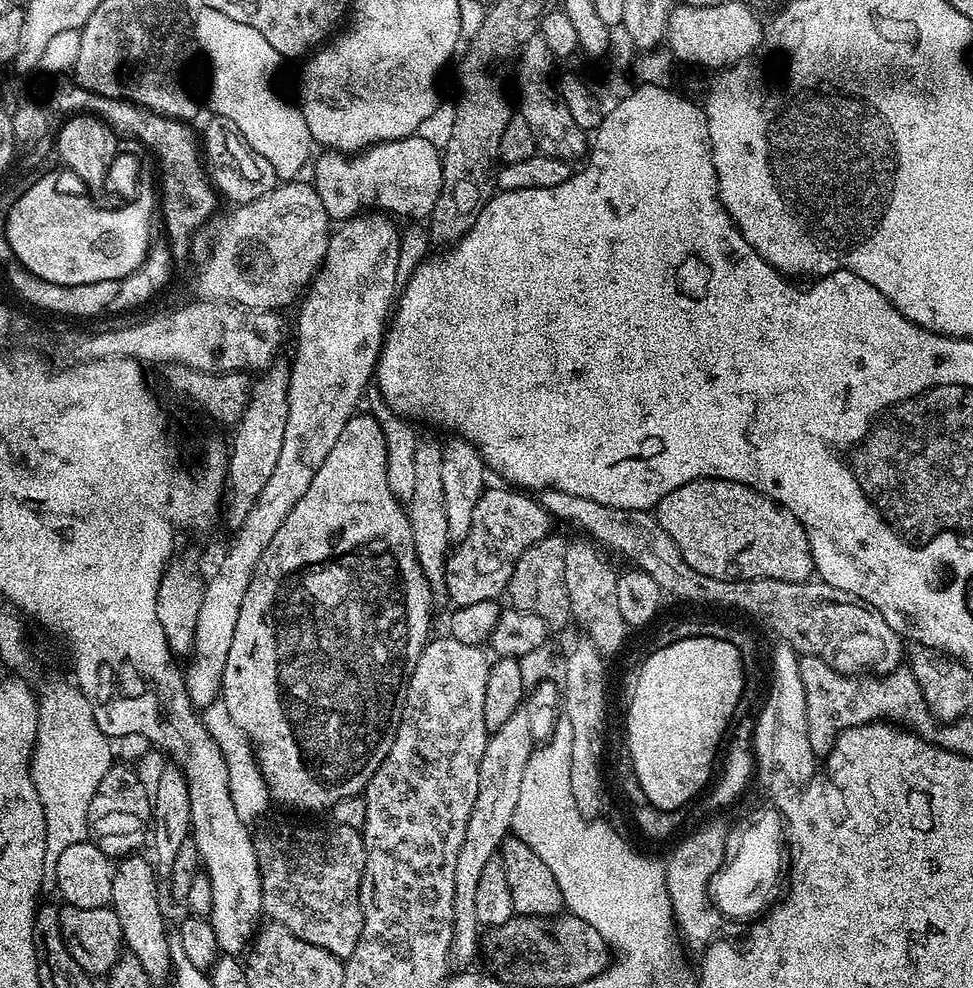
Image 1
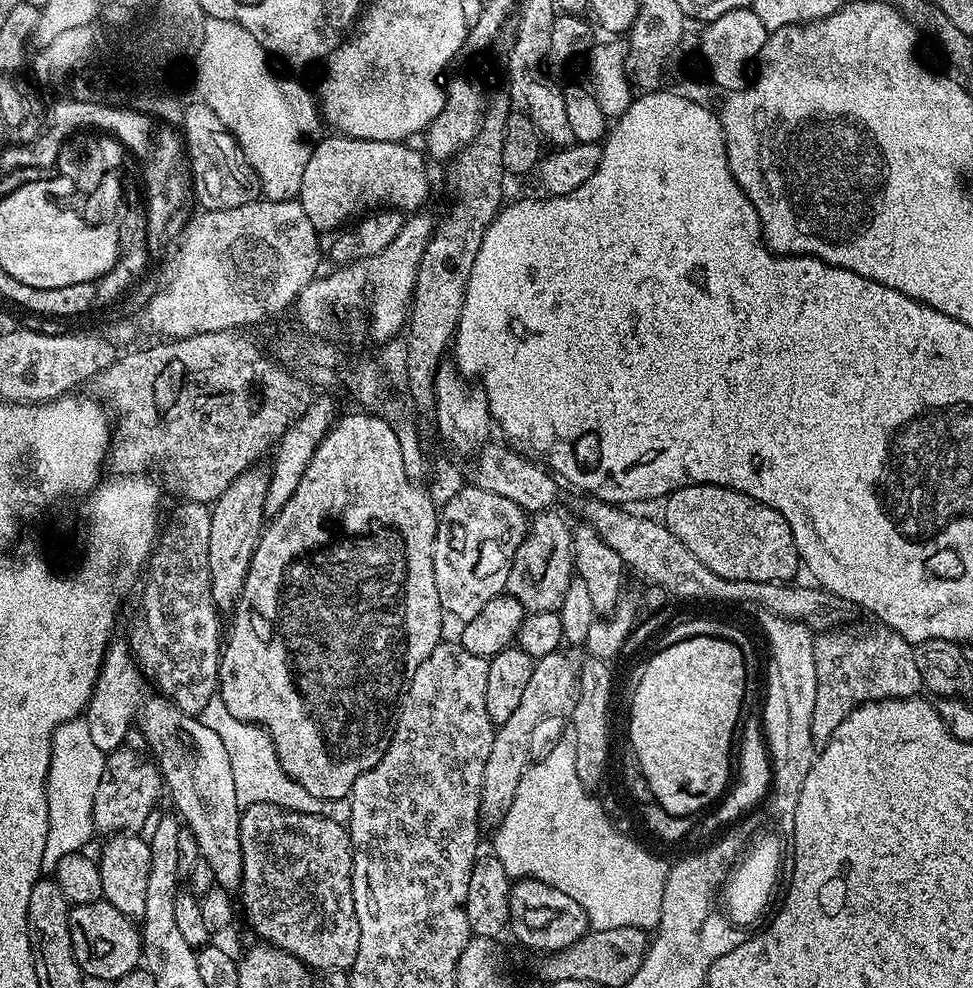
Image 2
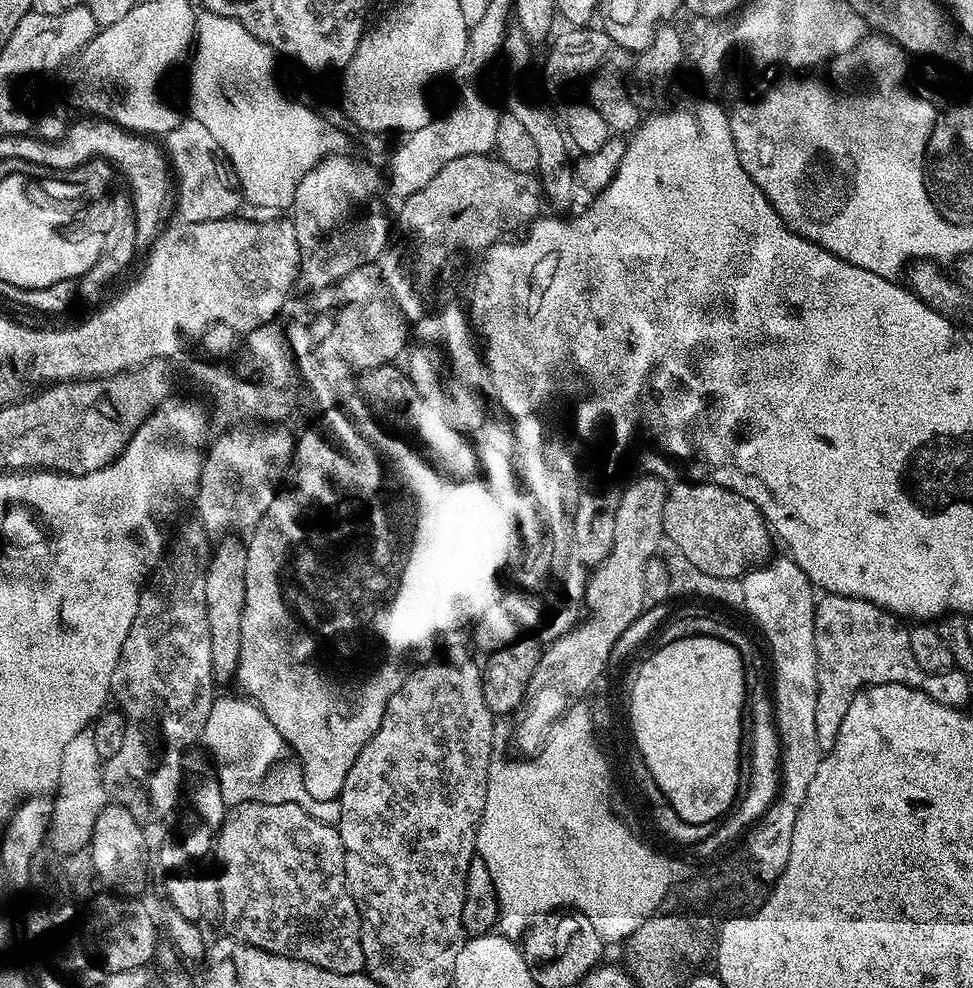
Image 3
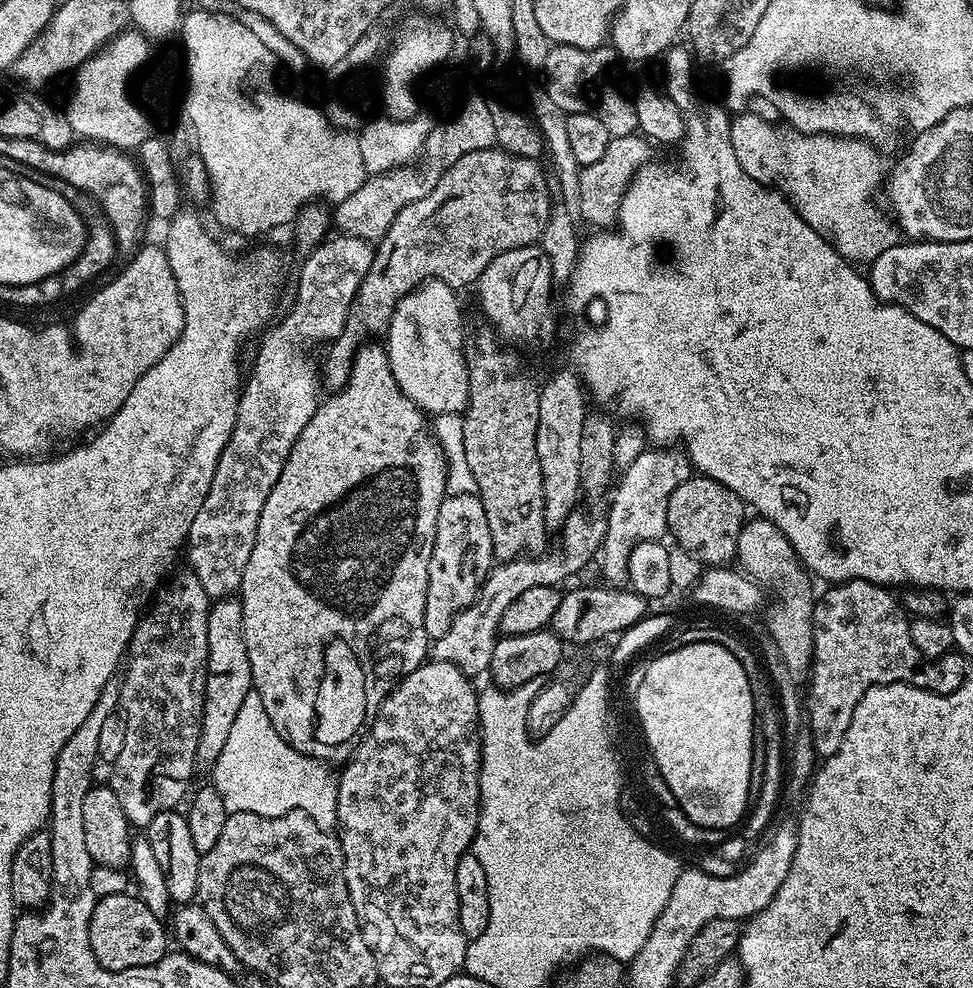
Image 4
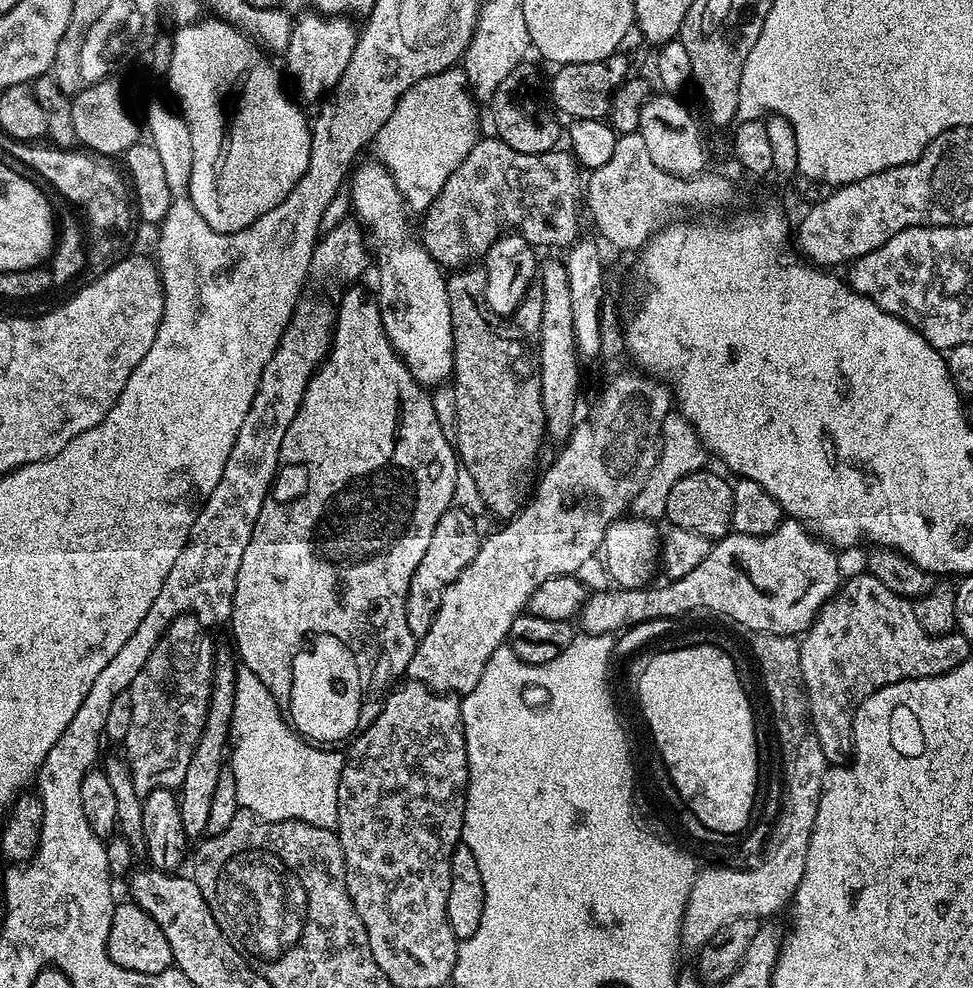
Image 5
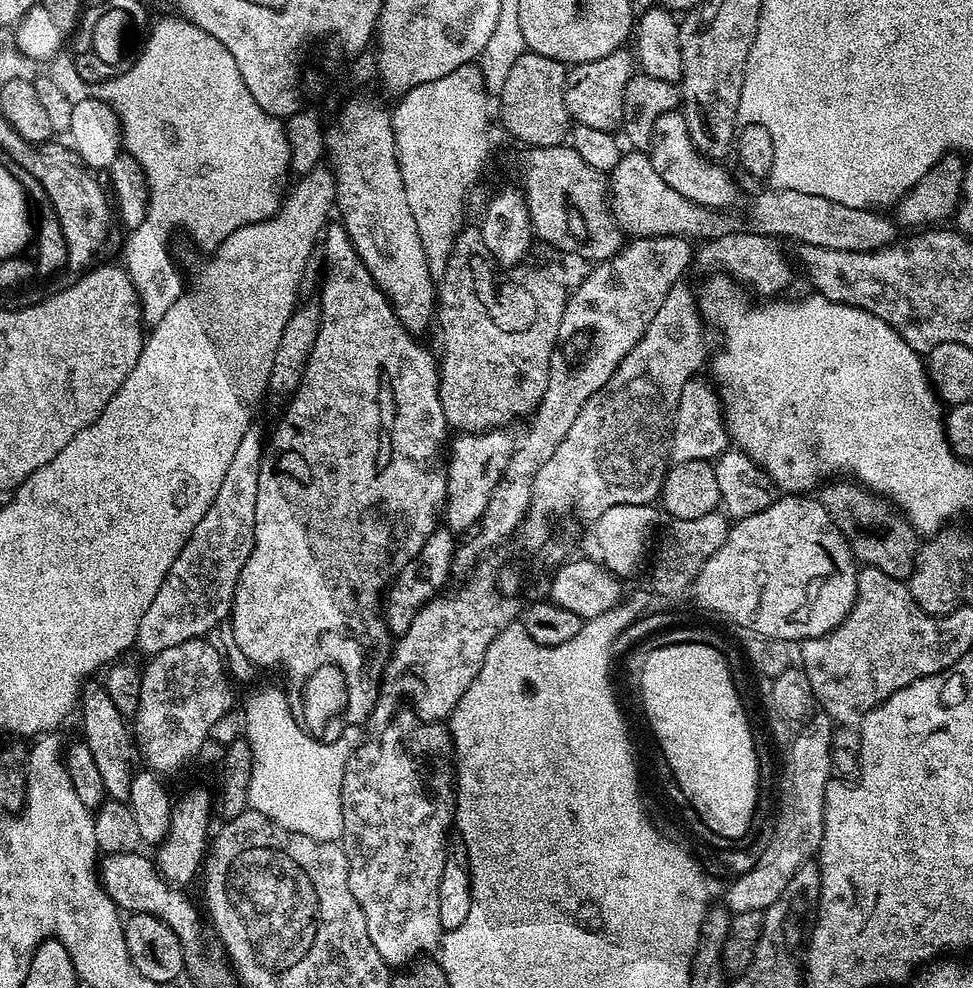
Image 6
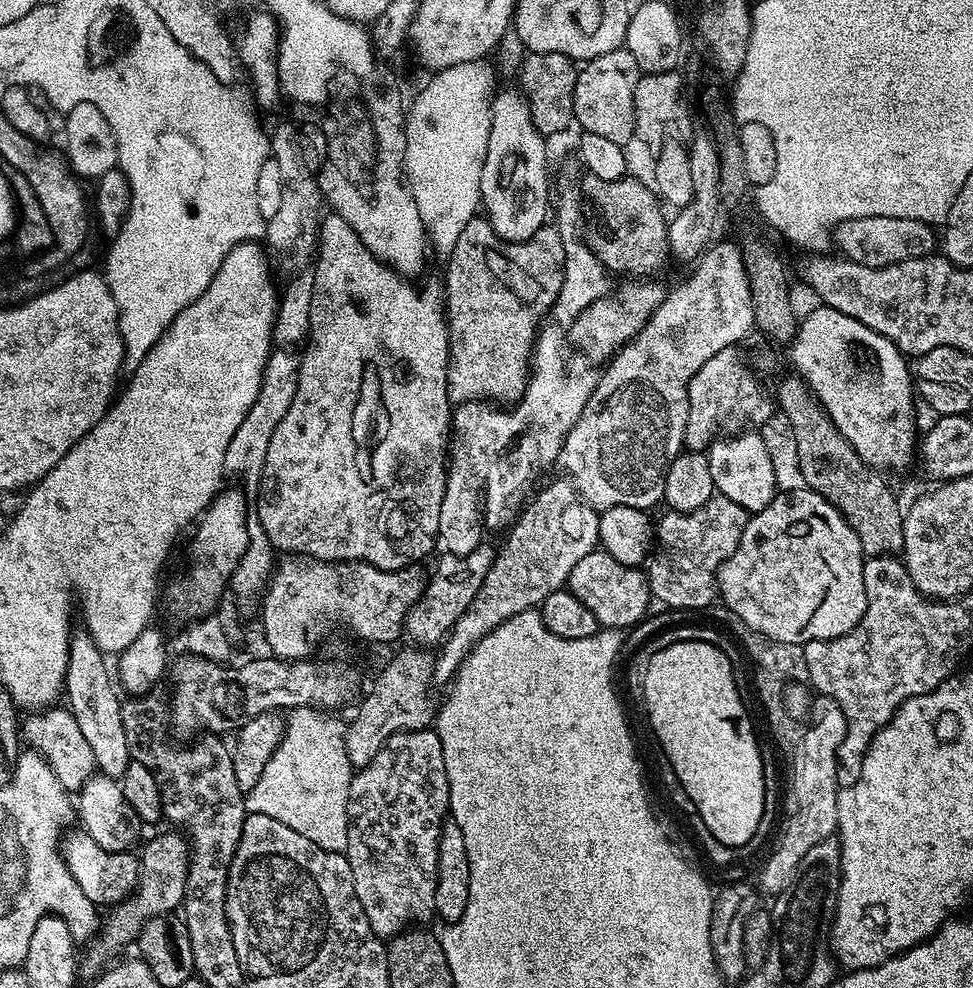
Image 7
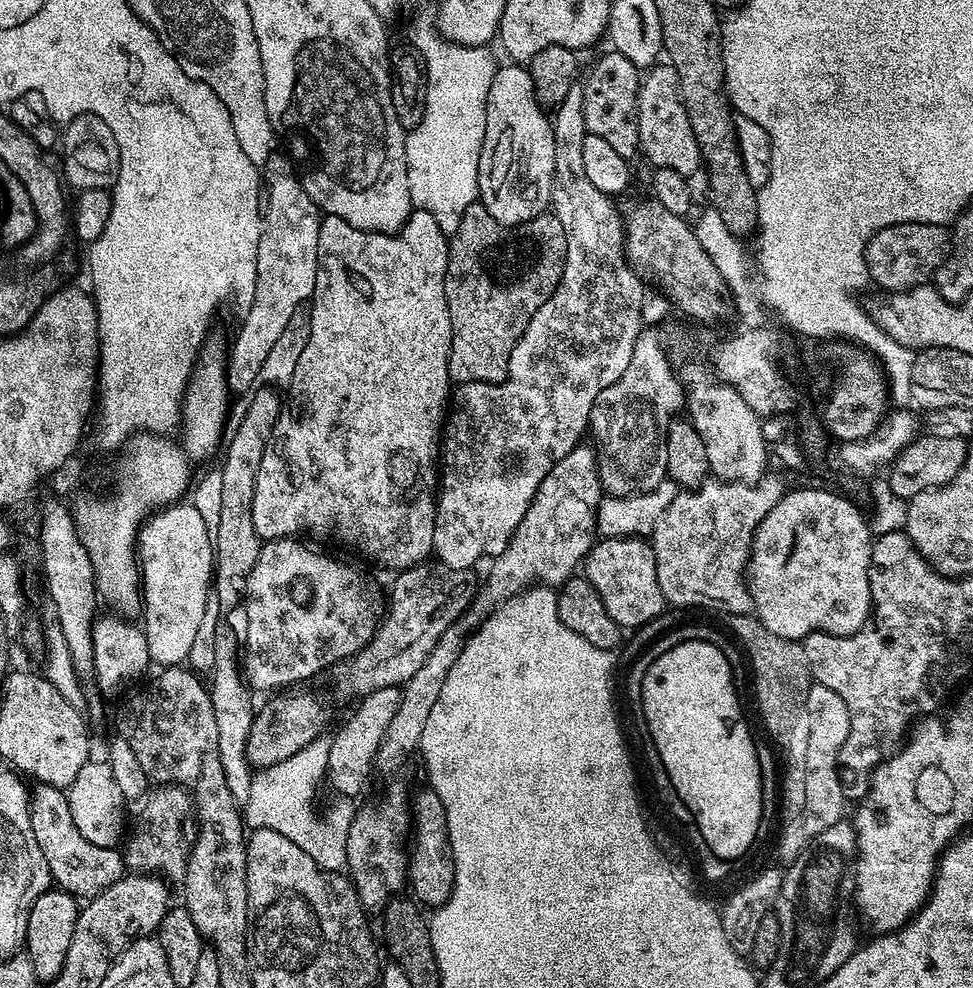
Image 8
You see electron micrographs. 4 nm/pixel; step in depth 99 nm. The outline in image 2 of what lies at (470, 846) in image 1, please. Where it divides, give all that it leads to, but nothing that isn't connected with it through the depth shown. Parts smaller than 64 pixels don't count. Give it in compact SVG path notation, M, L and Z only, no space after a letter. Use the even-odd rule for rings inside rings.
M557 650L535 661L530 674L530 683L522 694L519 705L506 718L506 722L495 729L496 737L490 746L490 758L486 758L486 770L482 770L482 798L480 799L480 822L484 826L495 826L510 810L514 794L518 792L518 782L522 782L524 771L530 767L528 754L532 750L532 735L536 727L553 712L568 714L574 710L577 691L577 665L572 665L568 656Z

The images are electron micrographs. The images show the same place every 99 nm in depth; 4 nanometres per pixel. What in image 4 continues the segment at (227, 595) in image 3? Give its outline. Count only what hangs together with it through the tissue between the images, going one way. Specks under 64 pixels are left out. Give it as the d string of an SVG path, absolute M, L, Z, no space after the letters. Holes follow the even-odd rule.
M220 598L209 607L206 618L206 650L206 690L196 758L201 765L212 766L222 754L222 746L226 746L226 737L234 726L238 709L242 707L242 702L246 702L246 694L254 691L239 599Z

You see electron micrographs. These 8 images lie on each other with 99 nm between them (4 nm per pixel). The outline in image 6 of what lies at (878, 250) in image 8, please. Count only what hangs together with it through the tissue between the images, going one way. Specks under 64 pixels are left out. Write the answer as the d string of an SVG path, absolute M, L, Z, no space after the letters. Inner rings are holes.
M777 188L760 192L756 201L752 204L751 227L765 236L785 238L789 236L792 240L801 240L804 246L813 244L830 250L846 250L847 252L877 252L879 248L886 248L896 243L898 239L898 224L891 215L883 216L885 213L870 208L855 208L854 206L842 206L842 202L834 202L830 198L822 198L814 194L802 194L798 190L786 190Z

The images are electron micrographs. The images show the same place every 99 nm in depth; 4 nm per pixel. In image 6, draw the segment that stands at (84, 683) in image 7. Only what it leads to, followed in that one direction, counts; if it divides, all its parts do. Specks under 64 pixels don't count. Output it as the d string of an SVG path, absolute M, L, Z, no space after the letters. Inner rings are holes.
M85 683L78 701L80 724L84 727L82 743L90 750L90 755L94 758L94 766L98 766L107 799L127 801L130 782L134 775L132 759L134 761L137 759L138 749L134 743L133 733L130 731L129 721L120 713L118 706L110 702L110 694L104 689L103 683L92 683Z

